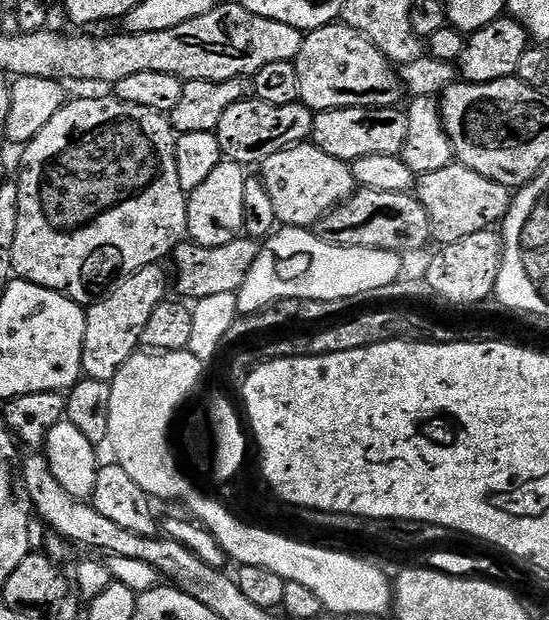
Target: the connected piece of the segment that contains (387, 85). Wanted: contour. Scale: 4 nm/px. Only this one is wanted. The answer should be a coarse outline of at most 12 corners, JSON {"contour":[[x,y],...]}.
{"contour":[[343,21],[293,60],[314,113],[397,106],[397,70]]}

